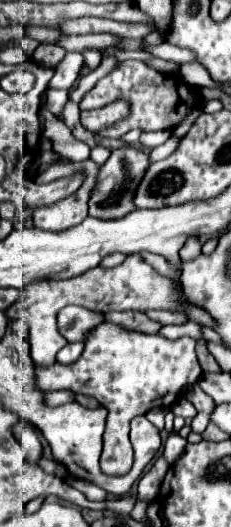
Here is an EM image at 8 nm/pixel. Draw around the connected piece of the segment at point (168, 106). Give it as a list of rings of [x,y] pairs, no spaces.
[[[124,60],[124,62],[118,62],[110,74],[106,74],[102,80],[98,80],[98,84],[82,98],[80,108],[82,110],[102,108],[116,100],[128,102],[130,112],[124,120],[118,120],[112,126],[100,130],[102,138],[120,138],[122,134],[126,134],[132,128],[138,128],[144,132],[174,130],[188,114],[194,112],[196,102],[198,102],[198,90],[194,86],[188,86],[176,74],[160,74],[152,68],[146,68],[144,62],[140,62],[140,60]]]

